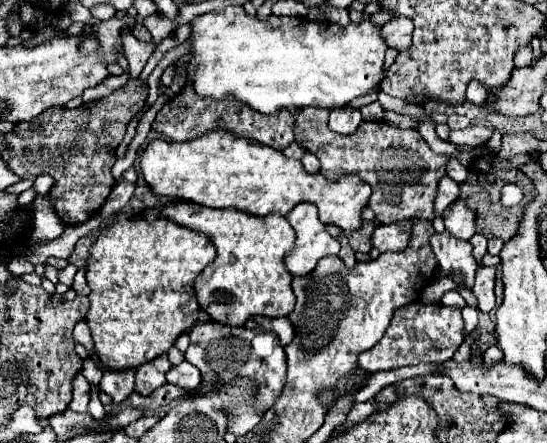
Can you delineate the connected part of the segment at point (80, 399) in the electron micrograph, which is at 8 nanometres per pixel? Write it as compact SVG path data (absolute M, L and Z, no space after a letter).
M78 373L74 377L74 397L70 401L70 409L78 411L78 413L84 413L88 409L88 401L90 401L90 385L84 379L84 375Z

